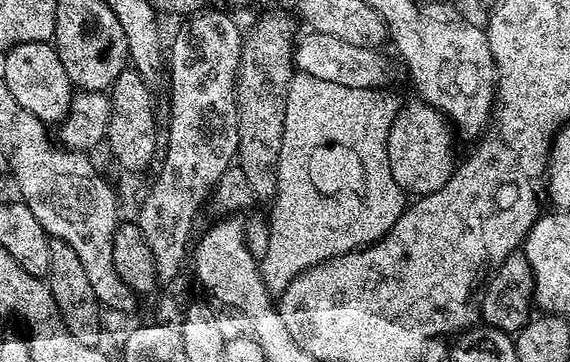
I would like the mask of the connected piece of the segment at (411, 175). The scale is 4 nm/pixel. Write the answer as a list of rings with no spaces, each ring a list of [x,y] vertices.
[[[422,100],[410,102],[397,111],[387,134],[387,160],[391,176],[407,195],[424,197],[448,183],[456,167],[452,146],[453,129],[440,111]]]

